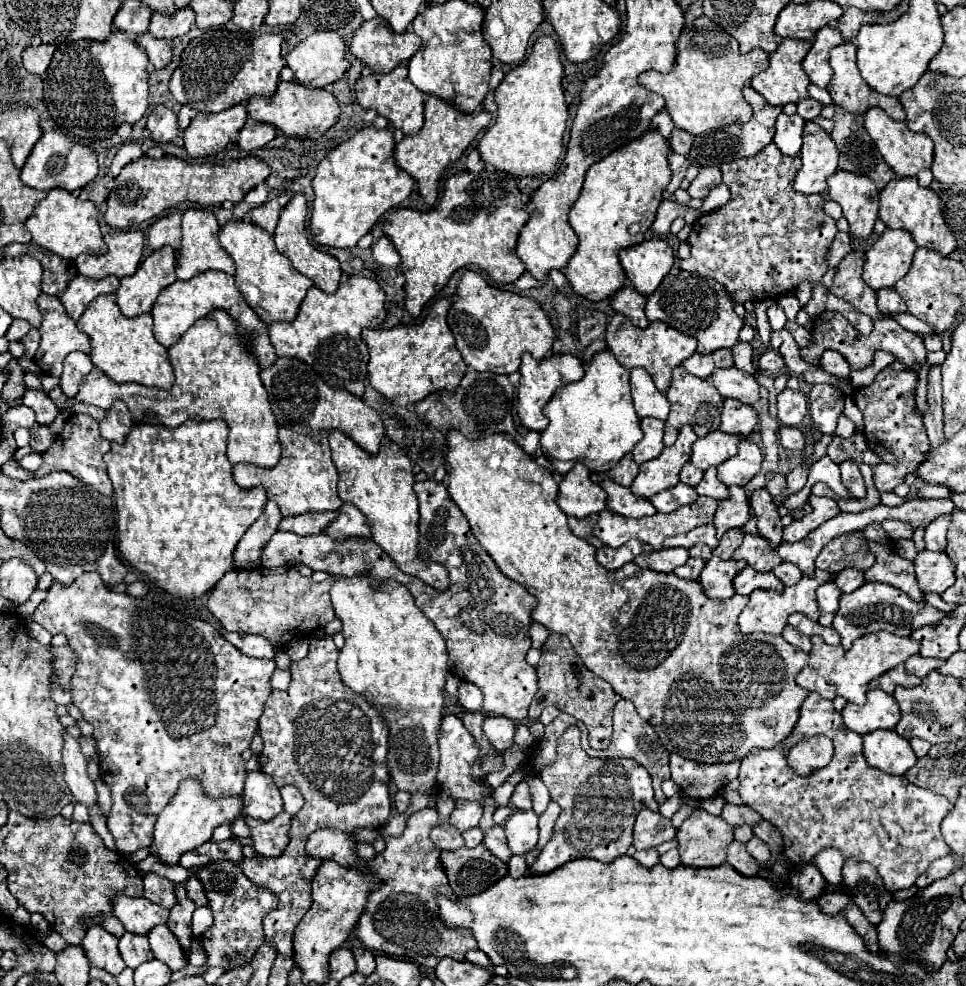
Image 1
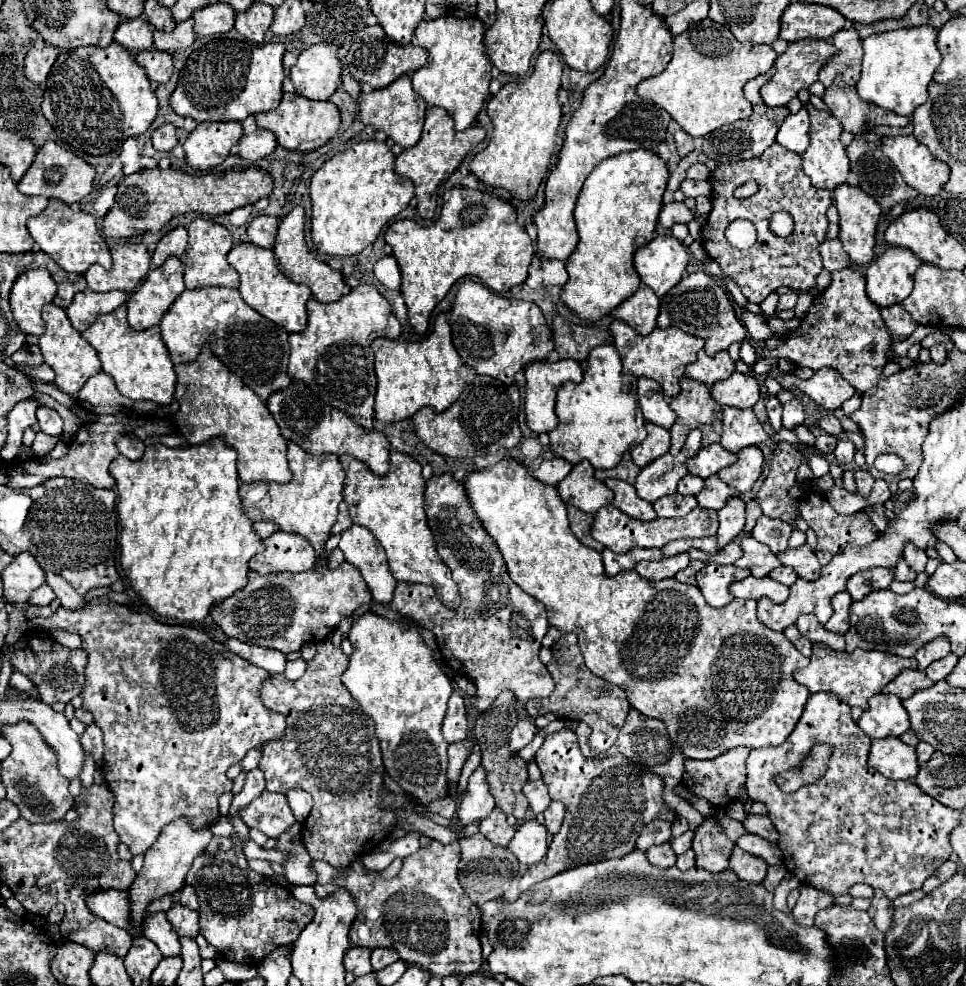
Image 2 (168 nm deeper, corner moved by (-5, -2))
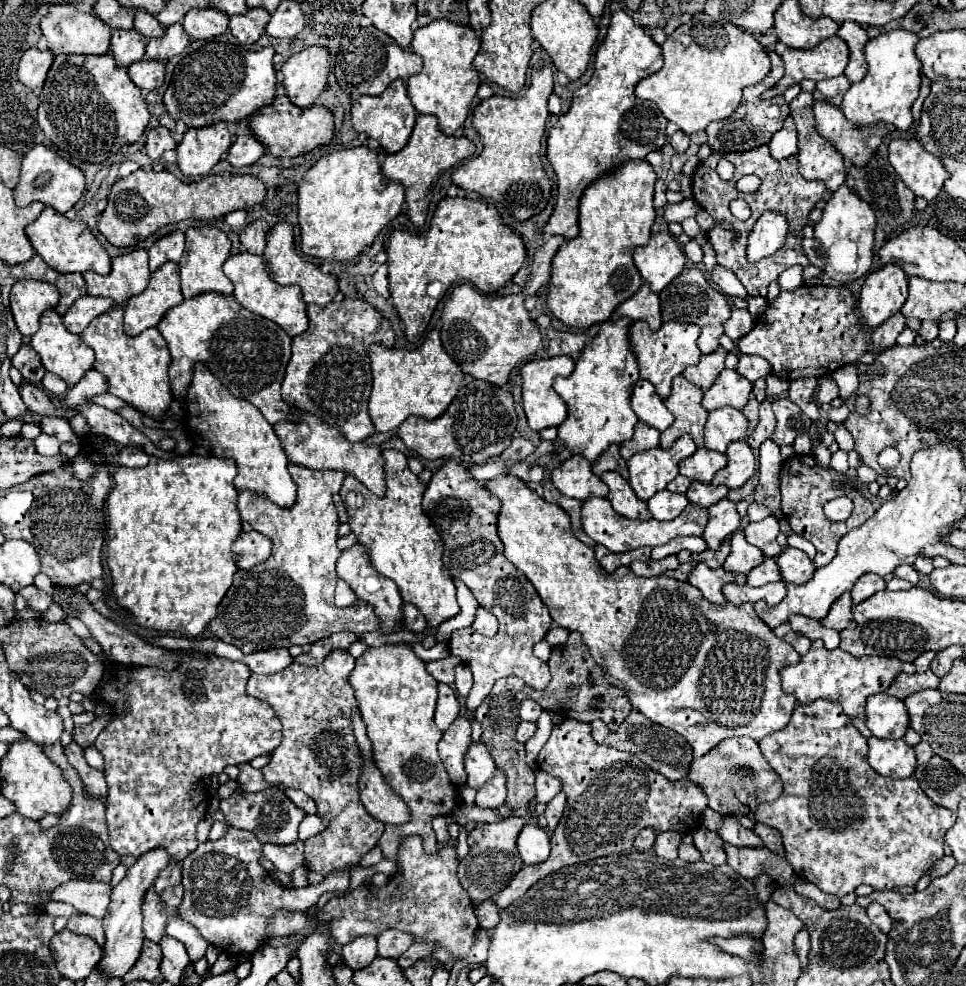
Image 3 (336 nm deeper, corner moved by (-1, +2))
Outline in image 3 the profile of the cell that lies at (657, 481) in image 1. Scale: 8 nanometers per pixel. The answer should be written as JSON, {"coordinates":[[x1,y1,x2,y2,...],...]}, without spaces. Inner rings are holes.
{"coordinates":[[690,436,678,438,670,450,652,448,634,454,628,460,630,470,630,486,640,500,652,498,656,492,664,490,668,482,678,476,680,460,692,456,696,452,696,444]]}

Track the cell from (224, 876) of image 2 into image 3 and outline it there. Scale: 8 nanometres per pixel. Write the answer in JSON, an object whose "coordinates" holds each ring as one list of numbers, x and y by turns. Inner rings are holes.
{"coordinates":[[228,826,226,834,216,842,198,844,182,864,184,902,176,914,194,924,208,944,216,946,228,956,252,956,268,940,270,920,278,910,308,912,324,892,344,892,350,886,352,870,338,870,324,876,318,886,284,888,258,864,262,844,246,830]]}

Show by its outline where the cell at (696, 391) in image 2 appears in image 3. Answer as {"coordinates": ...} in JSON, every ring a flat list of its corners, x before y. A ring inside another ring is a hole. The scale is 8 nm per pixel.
{"coordinates":[[684,376,674,378,672,394,664,400,666,408,672,412,674,422,660,434,660,448,670,450,676,438,690,434,698,448,704,446,704,424,708,412,702,408,702,390,694,386]]}

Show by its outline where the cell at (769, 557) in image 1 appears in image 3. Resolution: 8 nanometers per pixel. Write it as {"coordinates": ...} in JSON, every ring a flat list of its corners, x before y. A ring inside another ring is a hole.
{"coordinates":[[736,530,730,538,732,544,732,552,724,562,724,570,732,570,732,572,742,572,748,574,754,566,758,566,766,556,762,554,762,550,758,550,756,546,752,546,744,534,740,530]]}

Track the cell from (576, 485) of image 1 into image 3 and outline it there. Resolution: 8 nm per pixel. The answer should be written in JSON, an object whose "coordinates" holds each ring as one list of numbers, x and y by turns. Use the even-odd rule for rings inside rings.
{"coordinates":[[572,456,566,462,558,464,552,470,552,482,562,494,580,502,592,496,608,494,608,486,592,474,592,464,582,456]]}

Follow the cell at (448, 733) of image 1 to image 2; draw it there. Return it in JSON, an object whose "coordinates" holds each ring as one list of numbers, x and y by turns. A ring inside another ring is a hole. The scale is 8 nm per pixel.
{"coordinates":[[452,692,448,700,448,710,446,718,442,722,442,734,448,744,464,740,470,734,468,720,466,720,466,708,464,708,464,698,458,692]]}

